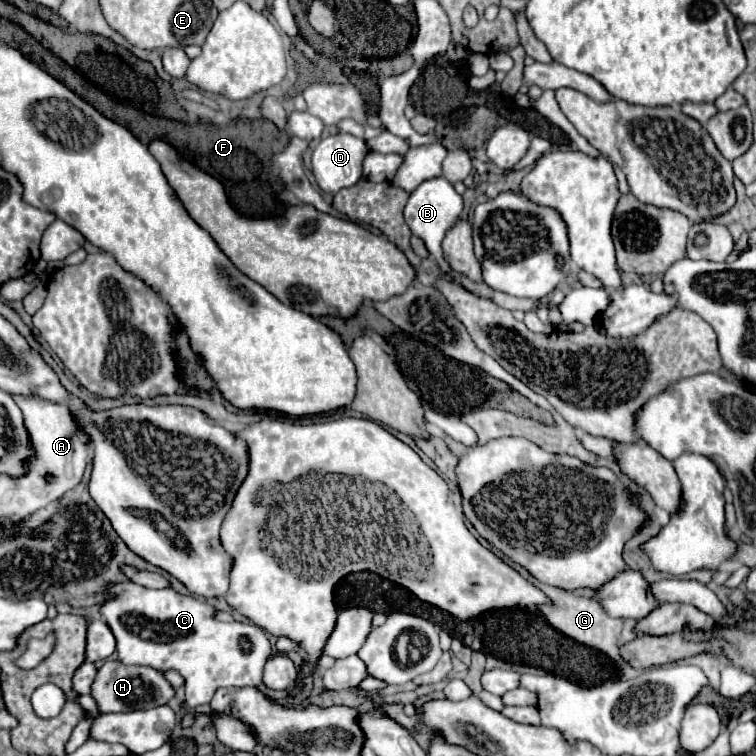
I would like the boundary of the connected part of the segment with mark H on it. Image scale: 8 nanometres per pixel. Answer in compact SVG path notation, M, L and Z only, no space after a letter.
M107 659L95 675L95 681L91 685L91 697L97 703L99 715L105 713L129 713L139 709L155 709L161 705L169 705L171 699L175 699L173 685L165 679L165 675L153 667L135 667L135 665L123 665L121 661Z

